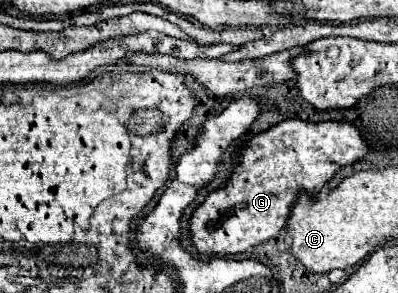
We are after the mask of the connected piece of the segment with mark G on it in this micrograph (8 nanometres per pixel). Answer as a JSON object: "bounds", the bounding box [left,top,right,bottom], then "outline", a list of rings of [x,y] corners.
{"bounds":[192,120,370,256],"outline":[[[284,120],[256,134],[240,152],[240,164],[232,180],[212,192],[192,214],[192,242],[202,254],[230,256],[276,236],[300,192],[316,196],[342,166],[360,162],[370,144],[352,122],[304,122]]]}

